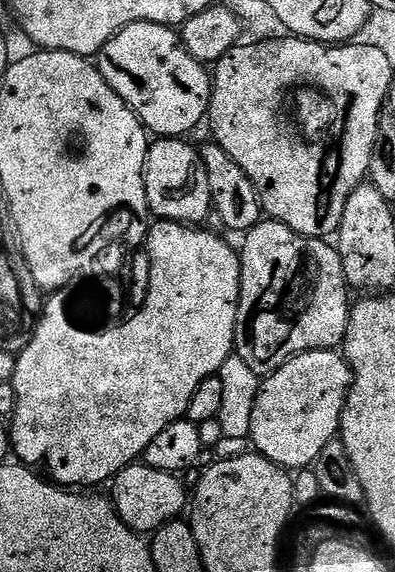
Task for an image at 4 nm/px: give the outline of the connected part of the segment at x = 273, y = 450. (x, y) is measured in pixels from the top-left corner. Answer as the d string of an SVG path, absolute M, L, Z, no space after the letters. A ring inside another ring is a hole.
M338 350L301 352L284 362L261 381L256 394L248 437L253 451L287 470L313 466L320 450L339 435L351 379L350 363Z

